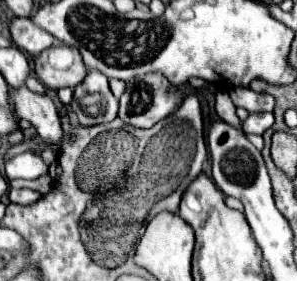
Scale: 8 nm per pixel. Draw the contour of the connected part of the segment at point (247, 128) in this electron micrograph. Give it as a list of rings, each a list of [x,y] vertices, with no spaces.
[[[251,113],[241,125],[243,125],[243,131],[245,131],[245,133],[263,135],[273,123],[275,123],[273,113]]]

